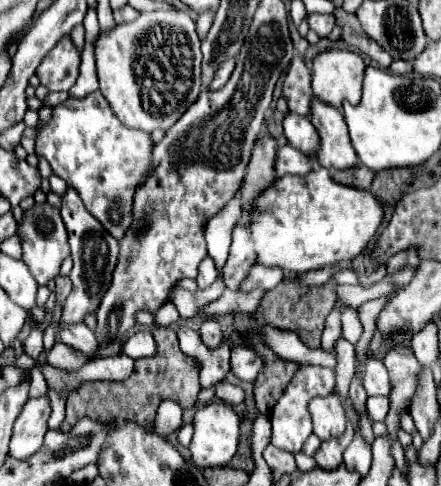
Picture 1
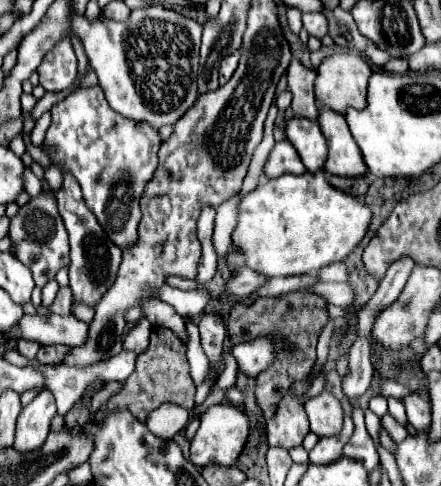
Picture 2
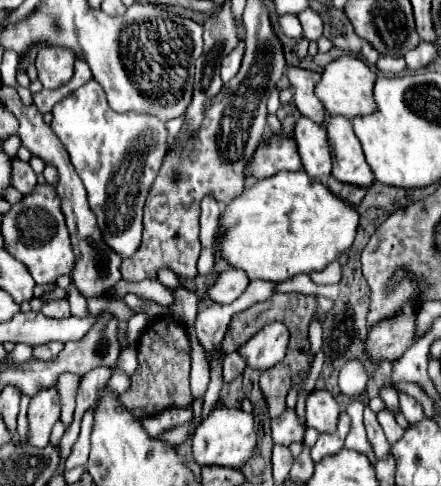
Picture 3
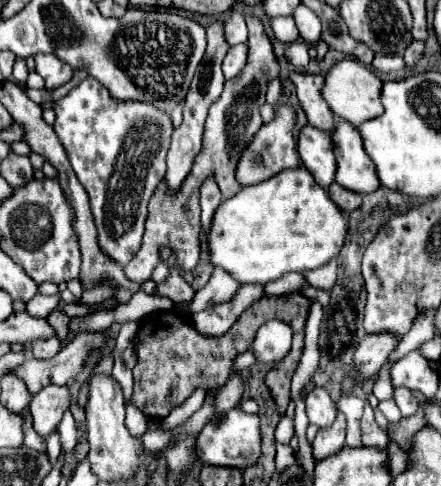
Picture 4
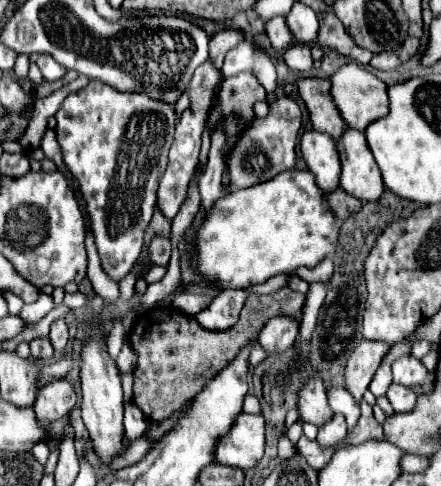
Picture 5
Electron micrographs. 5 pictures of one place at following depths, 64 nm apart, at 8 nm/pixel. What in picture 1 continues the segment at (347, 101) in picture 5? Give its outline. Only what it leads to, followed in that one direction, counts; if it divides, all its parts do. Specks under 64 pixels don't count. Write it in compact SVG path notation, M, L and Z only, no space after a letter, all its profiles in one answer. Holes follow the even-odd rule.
M328 50L318 54L312 64L314 96L334 108L342 108L344 100L352 106L360 104L364 70L366 62L356 52Z

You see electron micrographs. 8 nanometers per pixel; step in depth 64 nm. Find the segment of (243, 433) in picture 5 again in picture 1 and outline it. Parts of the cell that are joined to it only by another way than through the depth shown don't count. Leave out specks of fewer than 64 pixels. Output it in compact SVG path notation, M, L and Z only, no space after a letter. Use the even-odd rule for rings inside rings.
M210 402L204 408L200 408L194 416L194 438L190 442L192 462L198 468L226 466L238 450L238 440L240 440L240 418L234 412L234 408L224 402Z

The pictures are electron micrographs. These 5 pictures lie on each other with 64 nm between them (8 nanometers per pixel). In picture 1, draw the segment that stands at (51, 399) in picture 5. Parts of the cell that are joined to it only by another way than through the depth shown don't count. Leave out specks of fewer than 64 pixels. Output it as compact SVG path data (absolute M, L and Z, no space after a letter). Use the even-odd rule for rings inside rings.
M40 396L34 400L28 400L24 404L24 410L14 422L14 434L10 442L10 454L18 460L26 460L32 456L32 452L40 450L40 444L44 440L44 434L48 432L48 416L50 416L50 398Z

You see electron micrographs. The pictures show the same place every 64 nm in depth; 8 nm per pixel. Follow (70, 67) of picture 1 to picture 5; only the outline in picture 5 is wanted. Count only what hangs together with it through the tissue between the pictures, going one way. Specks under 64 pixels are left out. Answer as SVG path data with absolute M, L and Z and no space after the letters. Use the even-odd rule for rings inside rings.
M40 56L38 58L38 68L40 68L42 76L50 82L60 80L66 74L66 68L60 68L60 64L56 64L56 60L52 60L52 56Z

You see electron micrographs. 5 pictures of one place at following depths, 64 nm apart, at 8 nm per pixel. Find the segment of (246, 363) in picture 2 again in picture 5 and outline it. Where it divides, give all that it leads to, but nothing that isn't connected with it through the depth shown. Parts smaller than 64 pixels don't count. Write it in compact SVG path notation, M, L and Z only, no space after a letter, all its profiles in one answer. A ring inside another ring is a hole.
M276 316L266 322L266 326L258 334L258 344L268 352L284 352L292 348L296 336L298 336L298 320L292 316Z

